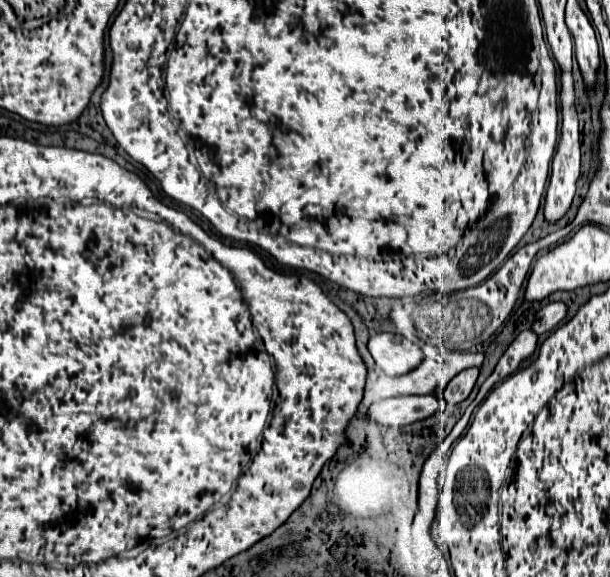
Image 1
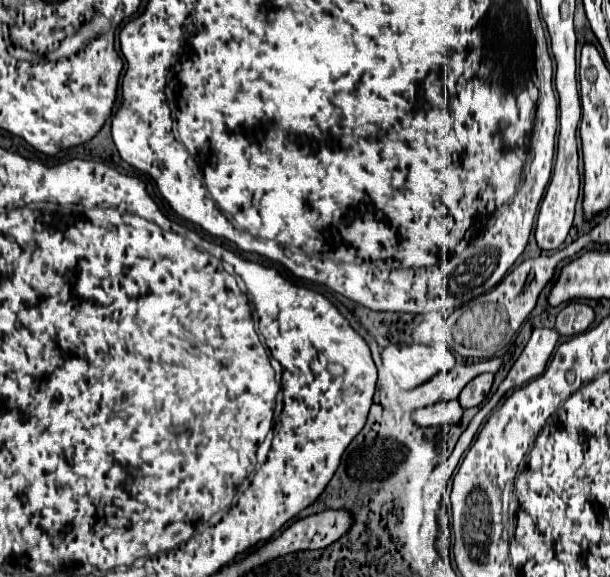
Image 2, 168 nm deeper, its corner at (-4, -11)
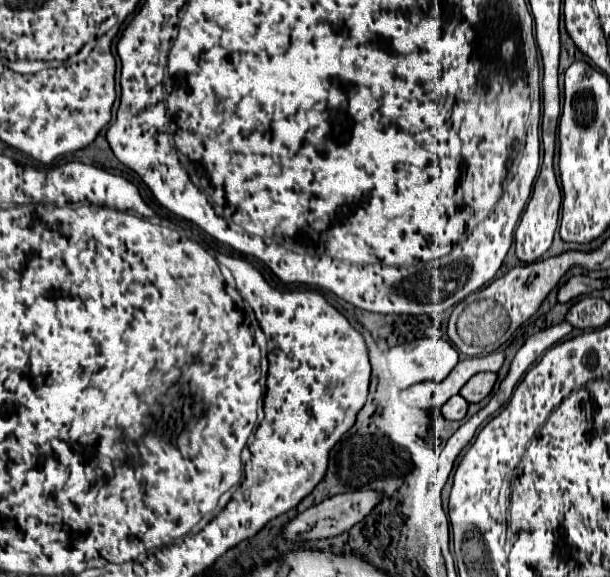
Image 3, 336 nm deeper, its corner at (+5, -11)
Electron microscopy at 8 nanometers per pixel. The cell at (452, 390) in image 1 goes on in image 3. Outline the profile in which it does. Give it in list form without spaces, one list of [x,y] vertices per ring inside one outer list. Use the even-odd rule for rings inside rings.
[[[482,372],[472,376],[472,380],[468,380],[468,384],[460,390],[460,396],[464,396],[468,402],[482,402],[494,388],[498,380],[498,374],[494,372]]]

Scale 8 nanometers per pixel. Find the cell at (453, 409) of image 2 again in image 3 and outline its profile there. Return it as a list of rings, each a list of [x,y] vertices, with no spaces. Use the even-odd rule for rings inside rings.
[[[452,396],[444,406],[442,406],[442,414],[446,420],[464,420],[468,412],[468,402],[462,396]]]

